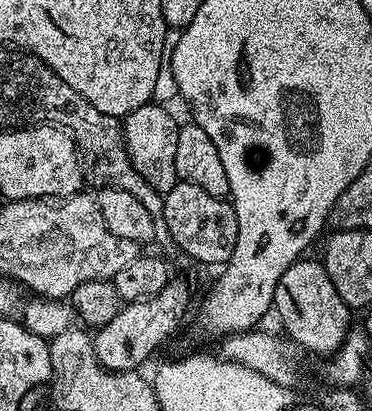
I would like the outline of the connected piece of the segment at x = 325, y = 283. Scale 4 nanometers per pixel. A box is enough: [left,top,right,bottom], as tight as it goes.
[273,258,353,358]

